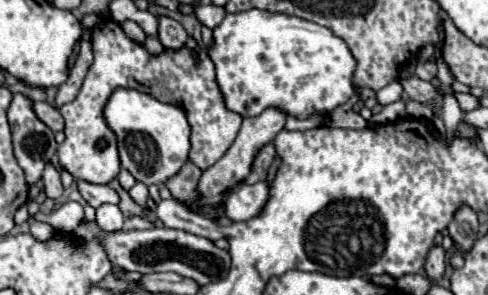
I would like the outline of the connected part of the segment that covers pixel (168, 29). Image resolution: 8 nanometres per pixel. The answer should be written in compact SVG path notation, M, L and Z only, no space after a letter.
M159 18L159 40L165 48L179 50L187 40L187 32L179 22L171 18Z

